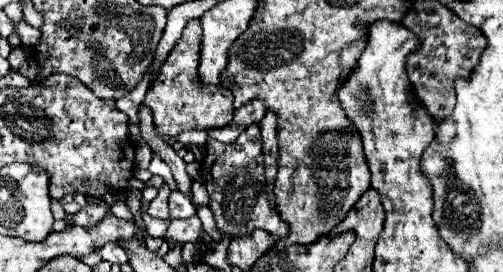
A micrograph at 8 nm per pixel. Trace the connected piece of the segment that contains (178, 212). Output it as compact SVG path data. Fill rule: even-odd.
M178 190L170 194L168 204L170 204L170 218L189 218L196 214L196 207L192 204L192 200Z

